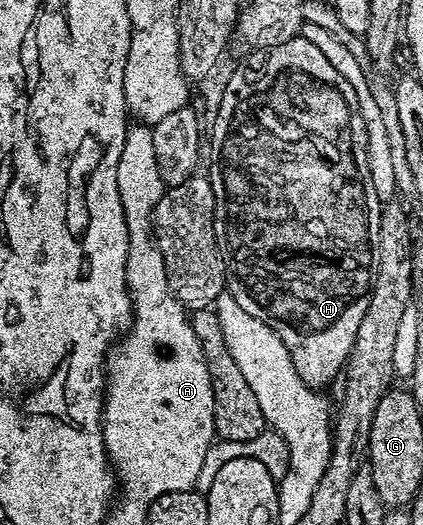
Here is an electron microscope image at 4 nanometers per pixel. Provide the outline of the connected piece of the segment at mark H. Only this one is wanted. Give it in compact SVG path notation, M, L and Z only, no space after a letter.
M300 37L270 46L268 51L269 55L249 53L249 56L230 73L229 80L225 83L225 92L221 95L221 104L215 107L213 130L207 139L207 155L209 151L207 176L215 193L215 237L218 249L225 258L227 289L233 294L235 301L239 301L240 307L247 309L251 317L259 317L259 321L271 325L271 329L279 333L279 341L283 341L283 345L287 345L287 353L291 353L295 373L303 377L308 387L325 389L321 387L327 386L336 375L338 378L342 374L345 364L349 361L351 349L355 345L355 337L359 333L363 313L367 313L368 298L373 286L375 248L379 241L383 200L375 193L375 185L371 185L365 148L367 133L363 125L359 101L355 98L355 89L351 89L347 77L343 77L339 69L334 69L331 61L327 61L327 57L314 53L311 41Z

